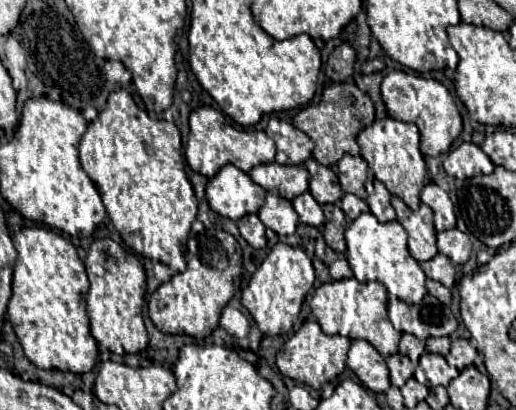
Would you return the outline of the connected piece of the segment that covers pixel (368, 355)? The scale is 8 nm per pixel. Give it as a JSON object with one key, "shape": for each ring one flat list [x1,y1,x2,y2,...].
{"shape":[[360,339,352,341,352,347,347,354,346,366,358,375,358,379,370,391,386,393,390,389,386,361,368,341,360,341]]}

